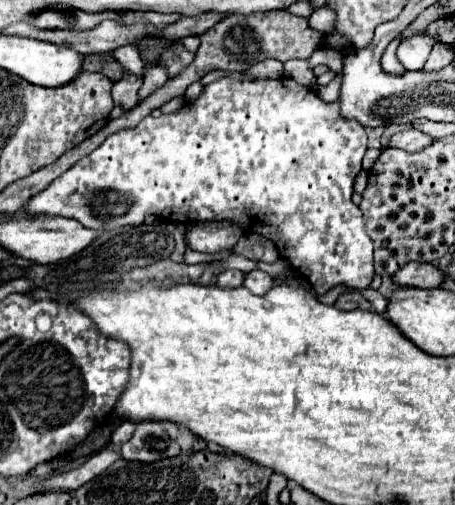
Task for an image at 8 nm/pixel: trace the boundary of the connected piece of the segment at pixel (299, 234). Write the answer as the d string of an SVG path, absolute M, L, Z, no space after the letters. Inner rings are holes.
M222 76L222 78L218 78L218 80L214 80L212 84L208 84L208 86L204 86L204 90L202 90L202 94L194 100L194 102L188 102L180 112L176 112L176 114L162 114L162 116L158 116L158 118L154 118L154 116L146 116L138 126L134 126L134 128L126 128L126 130L122 130L122 132L114 132L112 136L108 136L94 152L90 152L88 156L84 156L84 158L80 158L78 160L78 164L74 164L72 168L68 168L62 176L58 176L46 190L42 190L42 192L38 192L38 194L34 194L30 200L28 200L28 204L24 206L24 212L26 214L52 214L52 216L64 216L64 218L72 218L72 220L78 220L82 226L86 226L86 228L90 228L90 230L96 230L96 232L104 232L104 230L116 230L116 228L122 228L122 226L138 226L138 224L142 224L144 222L144 218L146 216L150 216L150 214L156 214L156 216L162 216L162 218L166 218L166 220L170 220L170 222L208 222L208 220L230 220L230 222L238 222L242 228L244 228L244 232L256 232L256 234L262 234L262 236L266 236L268 240L272 240L274 244L276 244L276 248L278 248L278 252L280 252L280 256L282 258L286 258L304 278L308 278L308 282L312 284L312 290L316 290L314 294L316 296L322 296L322 294L326 294L326 290L330 290L330 288L334 288L334 286L338 286L338 284L346 284L346 286L350 286L350 288L366 288L366 286L370 286L370 282L372 282L372 278L374 278L374 260L372 260L372 242L370 242L370 236L366 234L366 230L364 230L364 220L362 220L362 212L360 212L360 208L352 202L352 186L354 186L354 178L358 176L358 172L362 170L362 156L364 156L364 152L366 152L366 130L364 130L364 126L362 124L358 124L356 120L342 120L342 116L338 116L338 102L334 102L334 104L326 104L316 92L312 92L310 88L306 88L306 86L302 86L302 84L298 84L296 80L292 80L292 78L278 78L278 80L262 80L262 78L242 78L242 80L236 80L236 78L232 78L232 76Z

